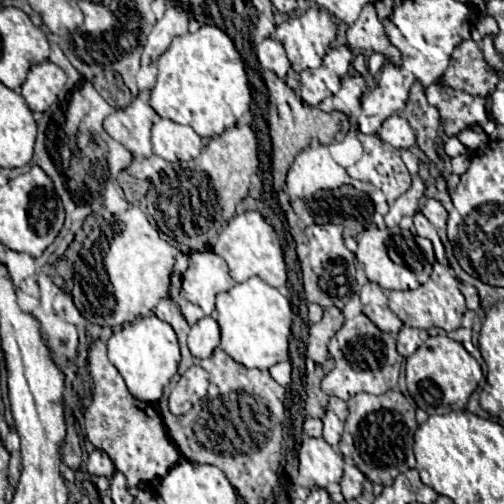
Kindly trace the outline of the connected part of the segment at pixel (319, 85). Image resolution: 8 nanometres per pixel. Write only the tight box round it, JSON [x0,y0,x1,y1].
[300,46,354,106]

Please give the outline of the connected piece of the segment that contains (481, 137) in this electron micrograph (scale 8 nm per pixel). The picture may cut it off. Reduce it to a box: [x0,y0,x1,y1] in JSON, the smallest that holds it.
[457,128,489,150]

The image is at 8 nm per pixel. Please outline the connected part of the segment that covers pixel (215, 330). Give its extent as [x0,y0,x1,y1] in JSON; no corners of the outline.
[188,316,220,358]

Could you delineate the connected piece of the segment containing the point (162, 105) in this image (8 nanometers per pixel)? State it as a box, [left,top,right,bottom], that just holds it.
[150,24,252,138]

